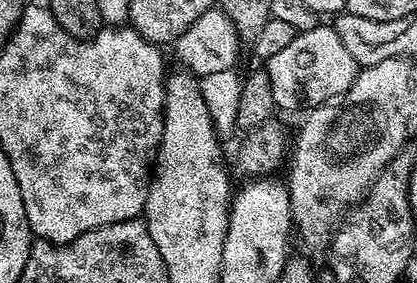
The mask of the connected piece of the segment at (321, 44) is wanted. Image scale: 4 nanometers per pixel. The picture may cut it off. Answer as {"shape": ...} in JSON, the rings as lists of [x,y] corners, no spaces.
{"shape":[[[320,23],[314,30],[297,32],[288,46],[266,62],[273,102],[277,109],[296,108],[300,100],[307,106],[339,101],[356,80],[358,65],[350,58],[350,50],[338,38],[335,27]]]}

